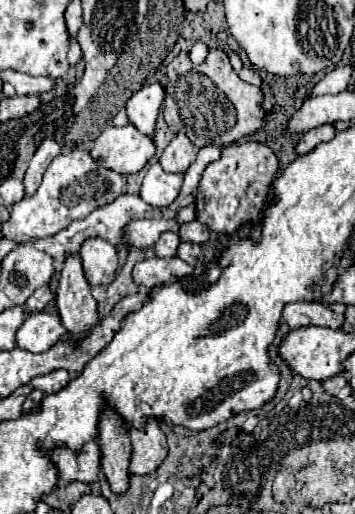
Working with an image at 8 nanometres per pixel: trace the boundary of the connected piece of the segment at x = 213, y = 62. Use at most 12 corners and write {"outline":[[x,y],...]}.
{"outline":[[223,49],[167,65],[163,117],[195,147],[227,147],[267,121],[261,87]]}

